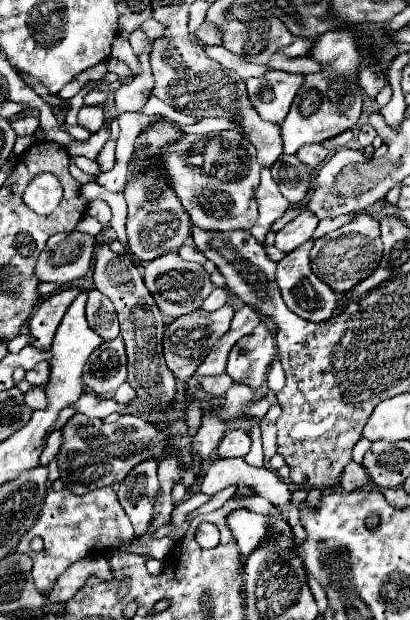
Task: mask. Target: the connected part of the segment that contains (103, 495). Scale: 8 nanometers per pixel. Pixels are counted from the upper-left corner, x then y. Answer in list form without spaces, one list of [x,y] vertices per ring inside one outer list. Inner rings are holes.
[[[103,487],[97,491],[91,491],[87,495],[75,495],[69,489],[61,491],[47,491],[41,515],[37,517],[35,525],[23,535],[21,543],[17,545],[17,551],[27,553],[31,551],[33,559],[33,579],[35,587],[39,591],[49,589],[55,579],[75,561],[87,557],[87,555],[97,555],[105,553],[107,549],[119,549],[121,545],[127,545],[135,541],[133,527],[129,517],[125,515],[123,507],[117,501],[117,493],[111,487]],[[35,537],[43,539],[43,549],[39,553],[31,551],[31,541]]]

